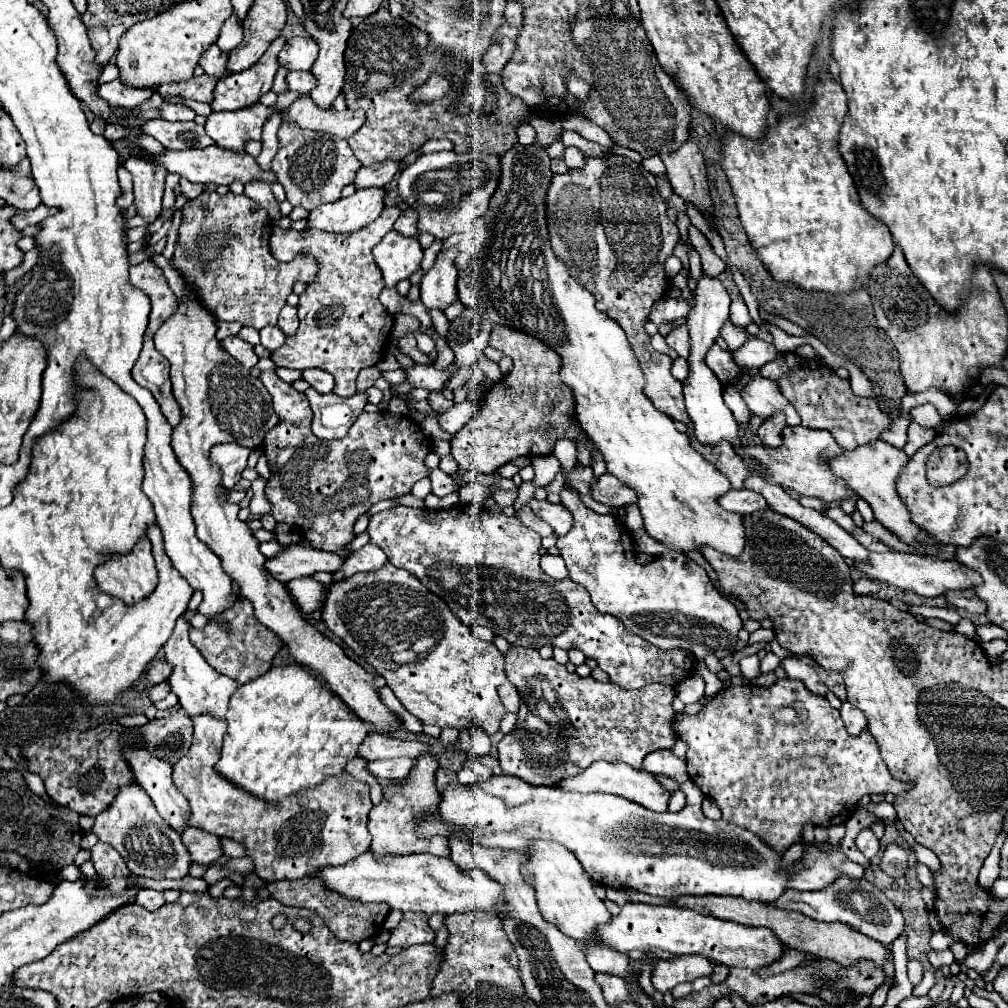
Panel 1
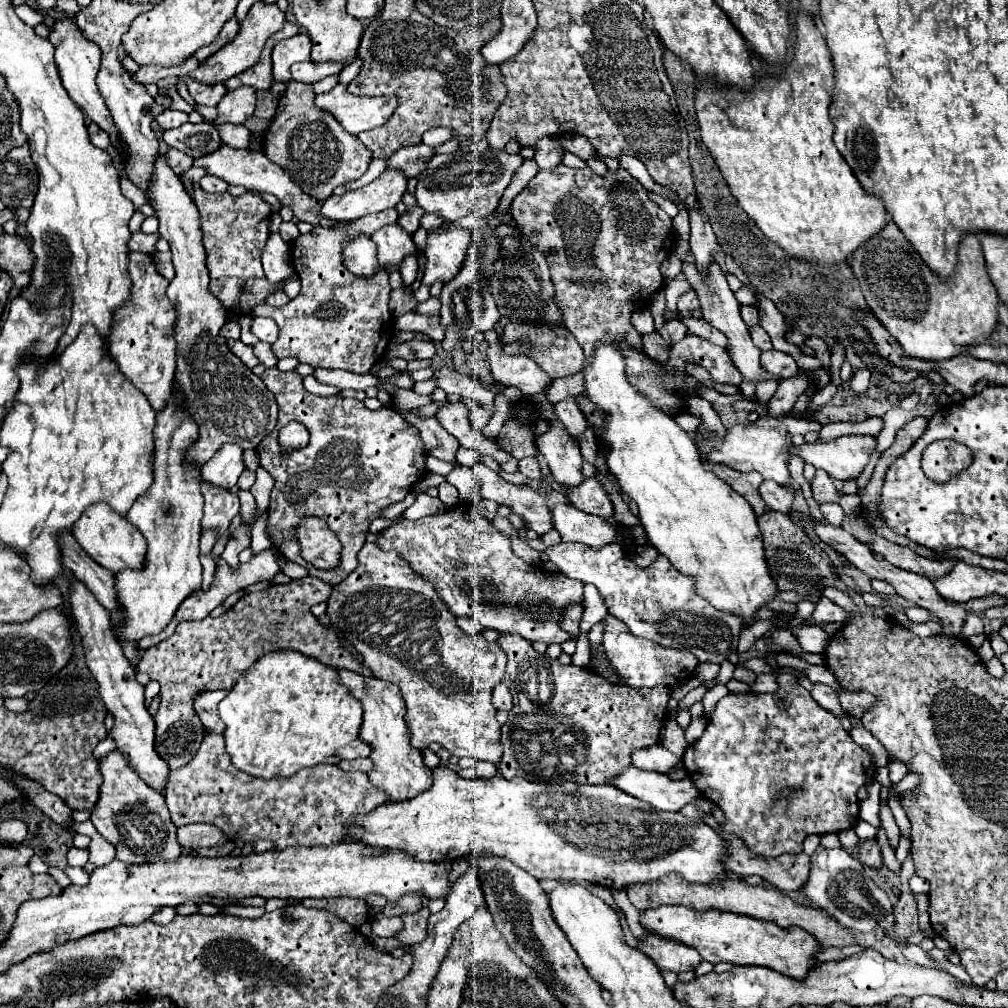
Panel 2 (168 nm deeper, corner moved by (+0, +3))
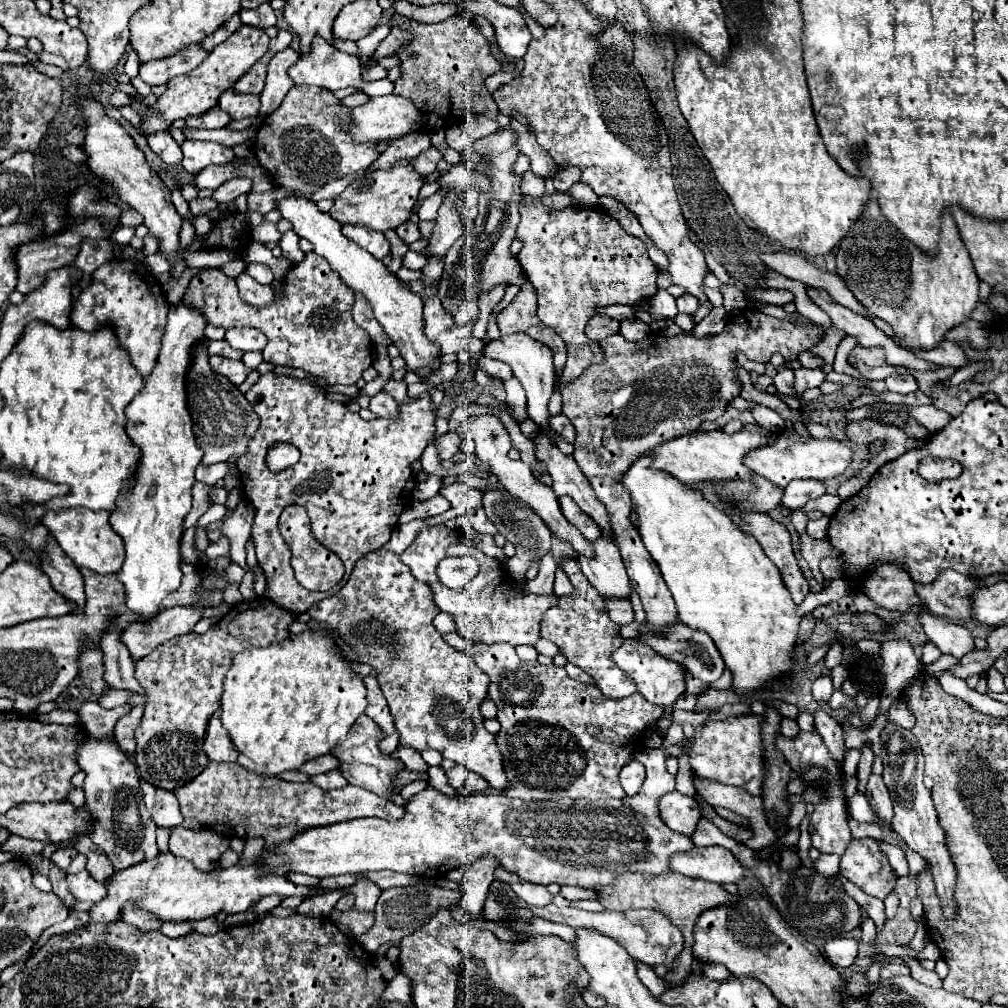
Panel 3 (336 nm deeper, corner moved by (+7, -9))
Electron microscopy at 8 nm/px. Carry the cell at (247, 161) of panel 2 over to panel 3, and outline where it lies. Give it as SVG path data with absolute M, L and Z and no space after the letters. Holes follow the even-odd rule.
M291 196L281 200L277 210L283 214L285 220L293 224L293 230L297 232L299 238L307 238L315 246L315 254L323 256L351 290L367 296L377 322L399 348L401 358L407 362L409 370L413 372L429 370L433 374L441 368L441 350L423 332L423 304L419 296L413 296L413 292L409 292L409 288L405 288L405 284L395 274L387 272L383 262L371 258L369 252L365 252L351 240L345 240L345 236L341 234L341 224L333 220L327 212L319 212L317 204L305 198Z

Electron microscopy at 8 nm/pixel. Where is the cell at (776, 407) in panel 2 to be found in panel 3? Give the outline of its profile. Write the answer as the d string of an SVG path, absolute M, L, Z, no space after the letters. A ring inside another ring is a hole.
M797 368L795 370L795 390L797 390L797 396L801 396L807 388L817 388L823 384L825 380L825 372L821 368Z

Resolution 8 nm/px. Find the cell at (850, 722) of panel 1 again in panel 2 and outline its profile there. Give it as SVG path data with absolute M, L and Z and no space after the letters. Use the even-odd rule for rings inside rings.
M858 722L858 724L852 726L850 736L852 736L852 740L854 740L858 746L862 746L868 754L872 754L876 766L886 766L886 764L888 764L888 754L884 752L884 746L862 726L862 722Z

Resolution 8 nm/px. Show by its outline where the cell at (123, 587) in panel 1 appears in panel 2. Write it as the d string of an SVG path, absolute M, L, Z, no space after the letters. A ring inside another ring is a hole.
M94 504L92 508L88 508L88 512L80 516L80 520L76 522L72 534L92 560L98 562L108 572L112 572L114 576L120 574L122 570L142 570L146 564L148 552L146 538L140 534L136 526L132 526L126 518L112 512L106 504Z

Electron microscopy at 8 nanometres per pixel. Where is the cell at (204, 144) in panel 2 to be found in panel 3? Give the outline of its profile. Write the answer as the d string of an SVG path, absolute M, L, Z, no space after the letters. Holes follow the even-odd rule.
M185 140L183 146L183 168L191 174L199 174L207 166L221 166L235 158L231 148L225 148L215 142L201 142L201 140Z

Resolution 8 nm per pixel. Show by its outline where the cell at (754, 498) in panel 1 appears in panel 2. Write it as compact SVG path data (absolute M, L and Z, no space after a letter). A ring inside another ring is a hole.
M764 480L758 488L762 500L766 502L766 508L768 510L780 510L780 512L790 512L792 508L792 500L794 500L794 494L792 494L792 488L784 488L772 480Z

